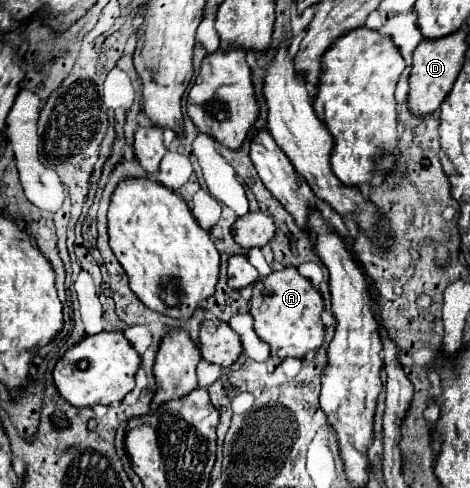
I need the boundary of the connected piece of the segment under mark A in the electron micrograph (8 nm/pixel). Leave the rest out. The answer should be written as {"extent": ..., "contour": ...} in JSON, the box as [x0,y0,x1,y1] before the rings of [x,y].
{"extent":[250,267,324,359],"contour":[[[284,267],[280,271],[270,273],[264,279],[258,279],[252,285],[252,301],[250,301],[250,315],[254,317],[254,331],[262,341],[266,341],[276,357],[298,357],[302,359],[308,351],[314,351],[324,341],[324,323],[320,321],[320,313],[324,309],[320,293],[312,287],[312,283],[298,273],[296,267]]]}

